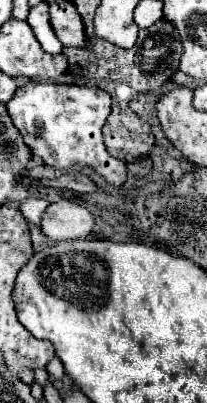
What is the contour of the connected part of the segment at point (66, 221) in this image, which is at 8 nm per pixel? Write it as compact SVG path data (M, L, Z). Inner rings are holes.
M72 200L52 202L42 216L42 232L50 240L86 238L94 228L94 216Z

